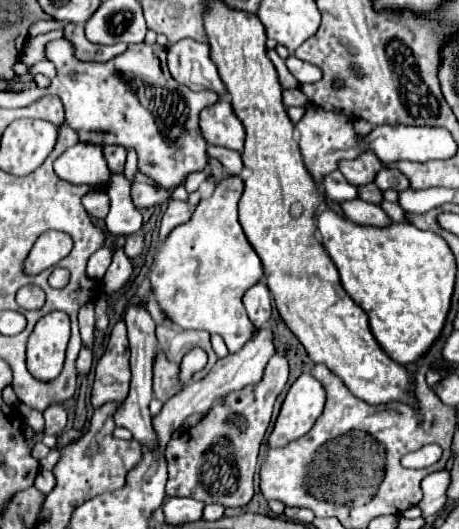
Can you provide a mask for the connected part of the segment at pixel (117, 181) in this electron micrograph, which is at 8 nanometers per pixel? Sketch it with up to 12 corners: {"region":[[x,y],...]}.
{"region":[[112,174],[108,184],[112,236],[134,234],[142,214],[130,200],[132,182]]}

